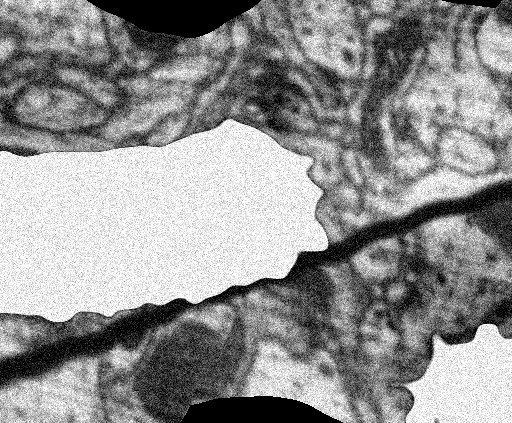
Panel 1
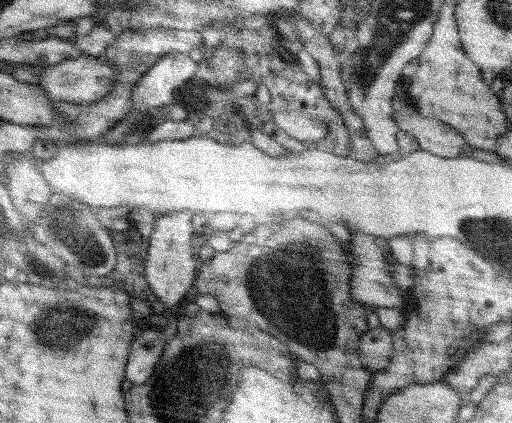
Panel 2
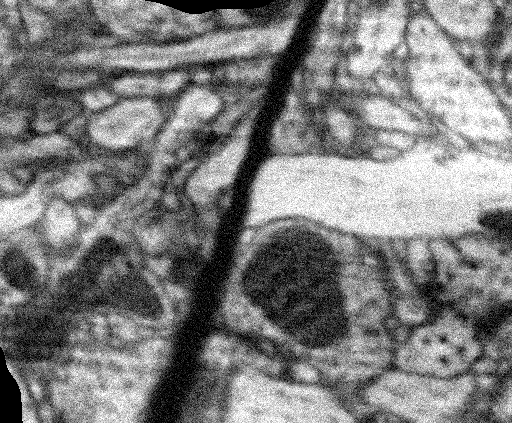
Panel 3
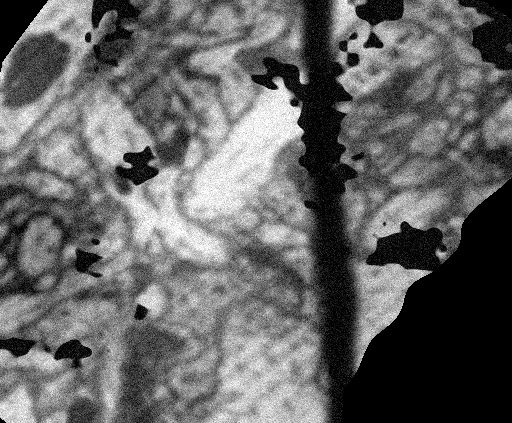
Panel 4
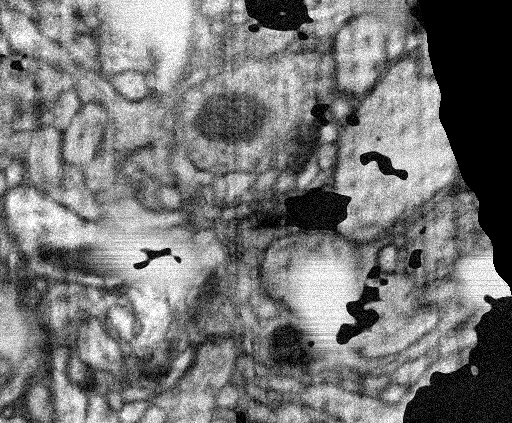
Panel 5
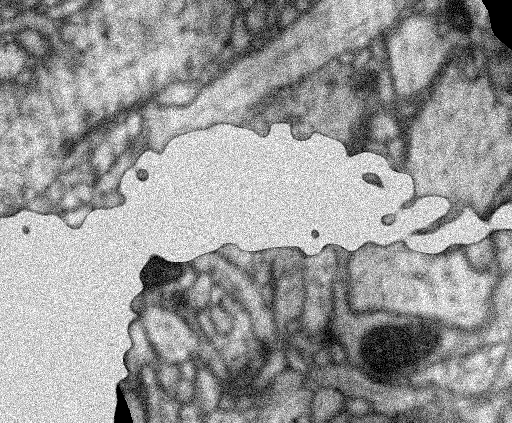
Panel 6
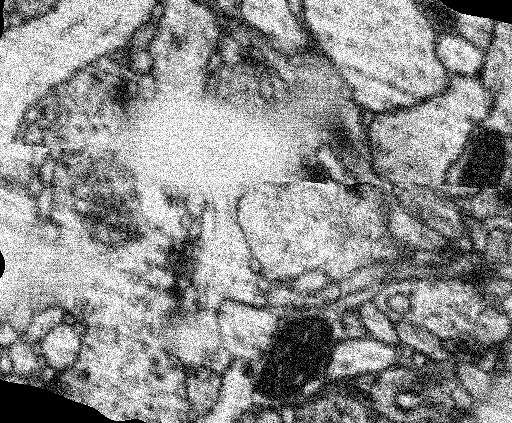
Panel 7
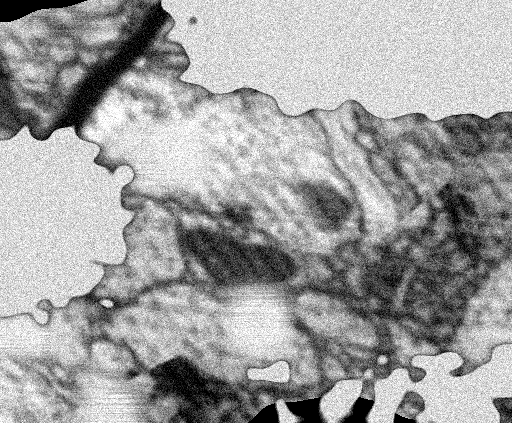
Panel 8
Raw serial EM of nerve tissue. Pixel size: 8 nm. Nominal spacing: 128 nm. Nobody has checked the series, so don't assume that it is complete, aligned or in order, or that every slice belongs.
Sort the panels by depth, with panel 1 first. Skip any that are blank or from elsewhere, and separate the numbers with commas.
1, 2, 3, 4, 5, 6, 7, 8

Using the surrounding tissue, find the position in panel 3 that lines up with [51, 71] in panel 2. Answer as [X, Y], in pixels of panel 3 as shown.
[74, 125]

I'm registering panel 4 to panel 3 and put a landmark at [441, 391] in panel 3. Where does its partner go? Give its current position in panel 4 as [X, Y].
[453, 170]

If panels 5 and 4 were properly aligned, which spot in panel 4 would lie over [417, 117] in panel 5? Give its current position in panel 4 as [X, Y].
[373, 316]

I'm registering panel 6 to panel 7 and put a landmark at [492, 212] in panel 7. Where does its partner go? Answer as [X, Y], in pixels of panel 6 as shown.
[353, 344]

